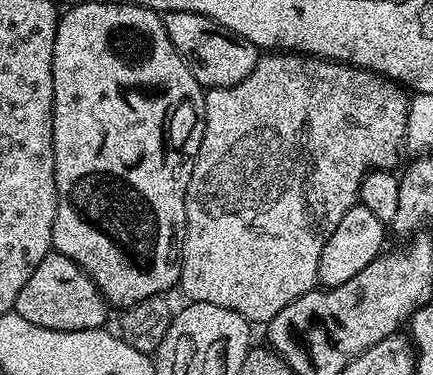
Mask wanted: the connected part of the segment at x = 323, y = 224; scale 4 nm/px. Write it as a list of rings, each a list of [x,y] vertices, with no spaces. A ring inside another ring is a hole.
[[[299,52],[265,53],[256,61],[254,72],[250,72],[250,76],[246,76],[246,80],[226,88],[209,89],[204,95],[204,135],[202,136],[202,144],[198,148],[198,156],[194,164],[194,172],[190,176],[190,184],[186,188],[186,228],[184,229],[184,247],[180,250],[180,280],[178,283],[178,290],[185,294],[185,299],[188,302],[218,304],[222,308],[230,308],[234,312],[238,312],[241,316],[248,319],[249,323],[257,324],[256,322],[261,322],[261,324],[267,324],[271,322],[274,316],[278,316],[278,312],[282,312],[282,308],[286,308],[286,304],[298,300],[298,296],[302,296],[306,292],[317,289],[318,260],[322,256],[322,248],[326,244],[326,240],[330,240],[334,228],[338,228],[338,220],[342,220],[342,216],[346,216],[346,212],[350,212],[350,208],[357,205],[360,197],[360,185],[364,177],[372,170],[395,171],[401,165],[400,149],[403,151],[406,146],[404,133],[406,132],[406,123],[408,123],[409,101],[410,98],[406,93],[405,87],[401,86],[398,82],[390,81],[389,78],[381,78],[373,70],[363,70],[361,66],[348,66],[345,62],[333,62],[326,58],[318,58]]]

